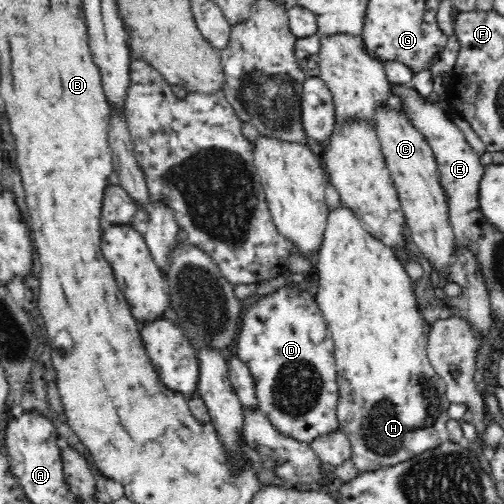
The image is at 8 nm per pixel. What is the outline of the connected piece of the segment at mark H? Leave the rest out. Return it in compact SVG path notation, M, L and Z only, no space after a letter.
M340 206L329 211L327 224L323 234L323 243L319 249L318 263L318 288L315 295L315 301L322 311L327 328L332 333L334 343L335 367L337 372L336 382L338 385L339 401L337 404L338 429L343 432L351 442L351 461L359 471L378 470L382 466L394 466L400 462L406 462L414 458L414 454L419 455L422 452L436 448L443 442L449 440L449 432L446 428L449 416L447 413L451 402L445 395L446 383L440 378L440 375L434 370L432 363L427 357L427 325L422 318L421 310L418 309L416 297L414 297L413 281L408 277L402 262L395 255L390 247L386 246L380 239L364 230L362 221L352 213L348 207Z

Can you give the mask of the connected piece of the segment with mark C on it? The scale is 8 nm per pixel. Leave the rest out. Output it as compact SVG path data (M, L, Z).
M387 103L380 107L375 131L404 211L408 236L436 272L449 272L454 259L454 231L448 220L448 201L439 180L437 160L428 141L406 119L402 109L396 112Z

